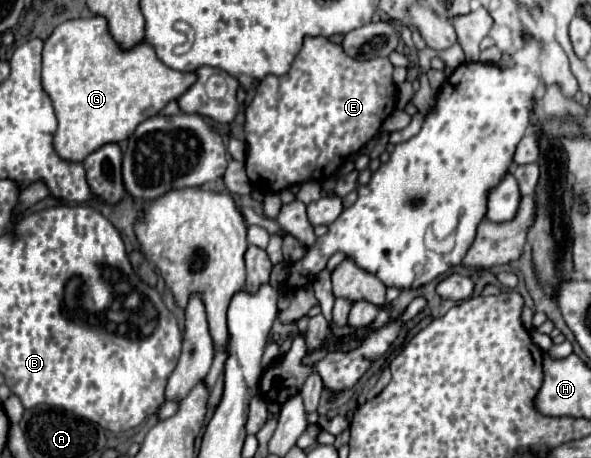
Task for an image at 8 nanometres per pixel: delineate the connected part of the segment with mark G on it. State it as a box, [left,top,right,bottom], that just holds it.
[41,16,193,162]

